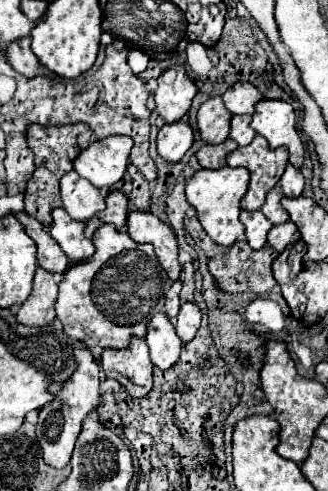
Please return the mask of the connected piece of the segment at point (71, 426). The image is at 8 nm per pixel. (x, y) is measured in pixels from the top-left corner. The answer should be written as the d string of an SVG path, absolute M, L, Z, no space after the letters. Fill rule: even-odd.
M75 348L75 360L77 360L77 370L71 376L69 382L63 386L51 384L51 390L55 392L55 400L47 404L39 412L39 422L37 422L37 440L43 450L43 460L45 464L53 468L63 468L69 464L75 440L81 432L81 422L85 416L101 406L101 394L99 394L99 384L101 384L101 366L97 360L91 356L89 350Z

